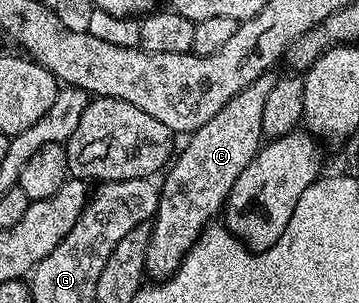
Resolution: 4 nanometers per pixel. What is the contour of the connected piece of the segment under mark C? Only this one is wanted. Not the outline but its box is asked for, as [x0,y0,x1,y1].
[146,74,275,281]

